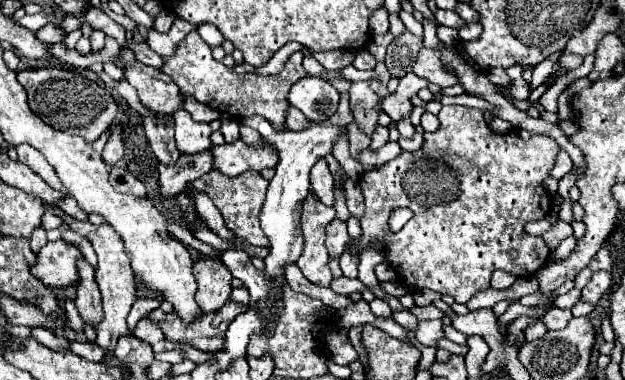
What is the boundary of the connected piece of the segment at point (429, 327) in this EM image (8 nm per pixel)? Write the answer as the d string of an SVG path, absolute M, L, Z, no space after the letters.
M420 320L416 328L416 338L424 346L436 346L438 338L442 338L442 322L440 320Z

